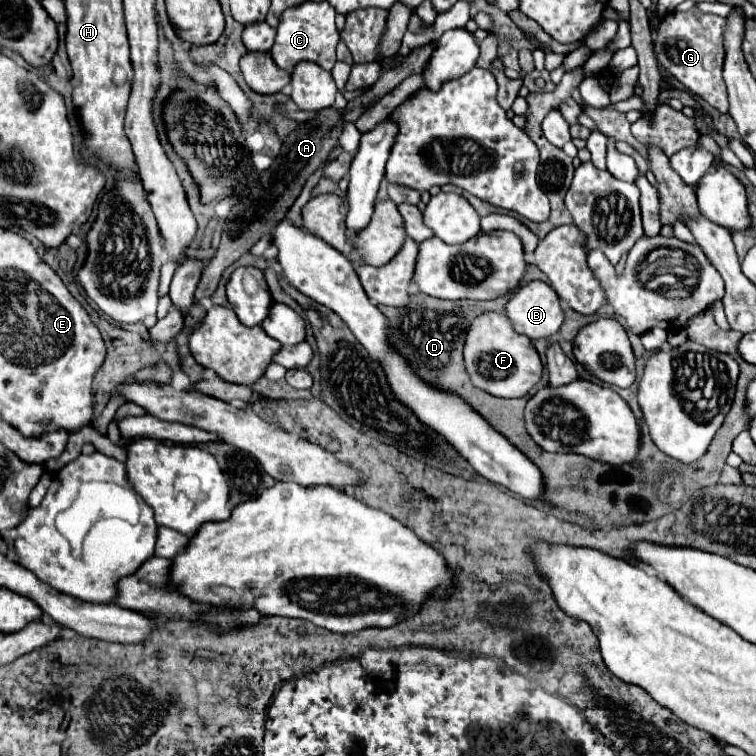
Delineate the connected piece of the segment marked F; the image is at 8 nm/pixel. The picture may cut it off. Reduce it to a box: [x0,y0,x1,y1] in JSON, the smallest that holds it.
[464,313,544,399]

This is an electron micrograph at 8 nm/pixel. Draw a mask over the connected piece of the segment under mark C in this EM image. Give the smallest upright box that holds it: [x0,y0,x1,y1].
[270,1,340,71]

